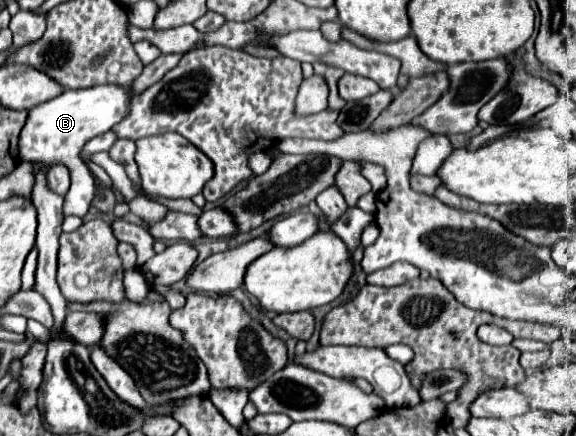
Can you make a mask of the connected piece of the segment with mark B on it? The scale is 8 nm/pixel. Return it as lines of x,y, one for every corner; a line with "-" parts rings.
98,84
94,88
84,90
64,90
54,100
48,100
44,104
38,104
28,112
28,120
20,132
18,150
20,160
42,160
52,164
64,164
70,168
72,186
64,200
64,216
84,216
92,204
94,198
94,184
92,176
88,174
86,164
80,158
80,152
84,144
98,136
108,132
114,124
124,120
128,116
128,106
134,98
132,86
118,86
118,84

